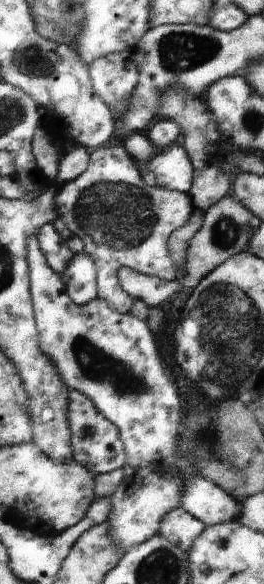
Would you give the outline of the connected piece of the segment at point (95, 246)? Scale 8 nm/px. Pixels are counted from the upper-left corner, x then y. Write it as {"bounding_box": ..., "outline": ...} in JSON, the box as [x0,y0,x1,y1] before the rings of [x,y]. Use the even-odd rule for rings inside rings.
{"bounding_box":[55,141,194,313],"outline":[[[114,141],[100,149],[92,150],[88,170],[75,180],[58,186],[57,190],[55,200],[59,217],[65,222],[70,233],[81,238],[84,244],[82,250],[87,252],[95,262],[97,300],[105,300],[109,306],[120,313],[132,312],[136,299],[126,294],[119,283],[118,271],[123,267],[167,281],[180,276],[173,268],[171,252],[167,252],[168,239],[177,229],[181,229],[181,226],[186,226],[191,221],[194,213],[193,202],[183,192],[147,186],[137,163],[124,150],[121,142]]]}

